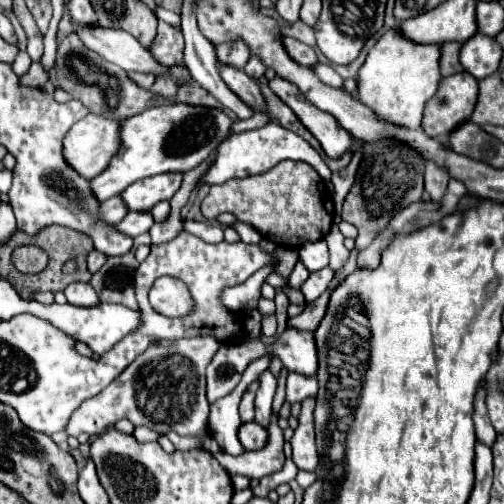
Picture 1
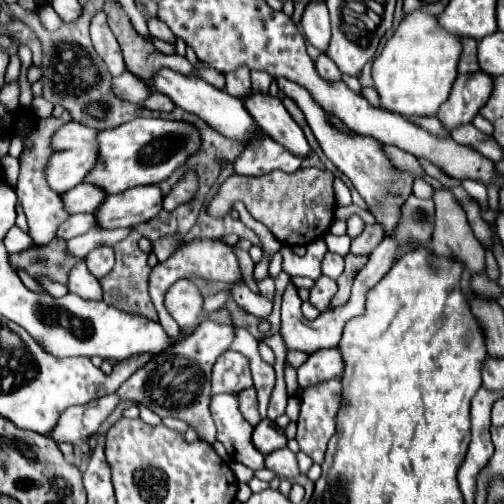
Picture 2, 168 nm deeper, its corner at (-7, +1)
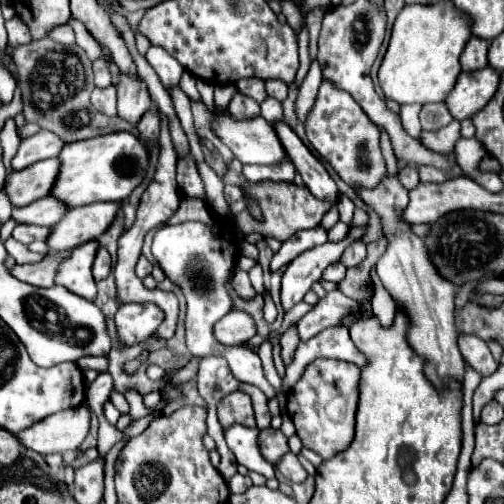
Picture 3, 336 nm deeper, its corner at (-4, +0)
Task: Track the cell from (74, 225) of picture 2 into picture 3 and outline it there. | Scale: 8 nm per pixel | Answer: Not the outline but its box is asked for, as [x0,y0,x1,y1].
[13,225,51,245]

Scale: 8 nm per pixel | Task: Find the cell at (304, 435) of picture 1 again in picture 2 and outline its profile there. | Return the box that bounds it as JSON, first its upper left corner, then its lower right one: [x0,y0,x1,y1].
[298,380,340,464]

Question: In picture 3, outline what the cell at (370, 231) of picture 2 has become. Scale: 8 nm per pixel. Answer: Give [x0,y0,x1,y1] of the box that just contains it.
[341,241,365,269]

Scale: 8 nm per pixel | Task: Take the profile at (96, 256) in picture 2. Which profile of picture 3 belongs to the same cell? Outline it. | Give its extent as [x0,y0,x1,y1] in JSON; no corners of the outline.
[93,247,111,281]

